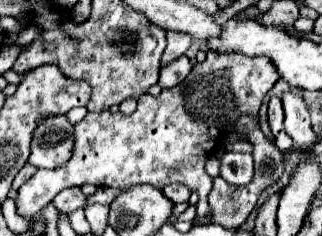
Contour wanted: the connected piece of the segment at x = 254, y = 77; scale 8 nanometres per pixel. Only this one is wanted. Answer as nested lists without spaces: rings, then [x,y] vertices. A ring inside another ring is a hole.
[[[207,52],[207,58],[197,62],[181,84],[161,90],[159,96],[143,94],[131,116],[121,112],[111,114],[109,110],[87,114],[75,126],[71,160],[53,170],[37,170],[37,174],[19,188],[17,214],[35,218],[63,188],[85,184],[127,188],[145,182],[159,190],[171,182],[185,184],[199,194],[197,214],[207,214],[207,196],[213,184],[213,178],[205,172],[207,158],[221,144],[229,124],[245,114],[257,116],[263,96],[277,80],[279,74],[265,56],[247,58],[235,52]]]

